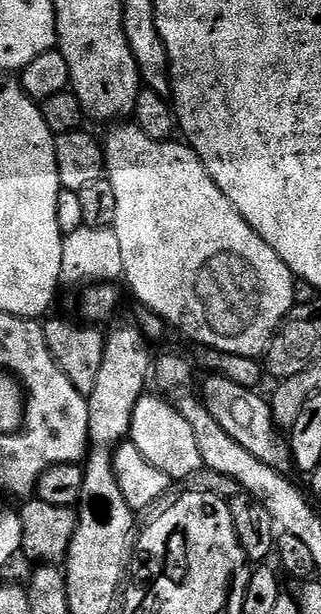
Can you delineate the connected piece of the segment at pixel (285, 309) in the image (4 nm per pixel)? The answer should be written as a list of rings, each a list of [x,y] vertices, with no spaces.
[[[128,125],[113,126],[116,128],[102,139],[106,178],[110,181],[110,185],[114,185],[114,201],[118,201],[118,209],[114,209],[114,221],[111,228],[116,232],[118,249],[122,253],[123,282],[128,283],[129,289],[136,294],[137,301],[142,306],[148,307],[144,309],[158,316],[159,319],[163,319],[169,328],[177,327],[178,330],[185,331],[194,342],[204,342],[205,348],[235,355],[263,356],[268,350],[268,344],[272,342],[272,336],[279,331],[281,323],[284,322],[294,306],[296,279],[286,265],[286,261],[282,261],[282,257],[278,257],[278,253],[274,253],[274,249],[270,249],[270,245],[266,245],[266,241],[262,241],[262,237],[258,237],[258,233],[254,233],[254,229],[250,229],[250,225],[246,225],[242,213],[238,213],[238,209],[234,209],[234,205],[230,205],[226,193],[222,193],[222,189],[218,189],[218,185],[214,185],[210,173],[206,173],[202,161],[192,152],[187,142],[154,141],[150,137],[146,137],[146,133],[142,133],[140,127],[124,126]]]

